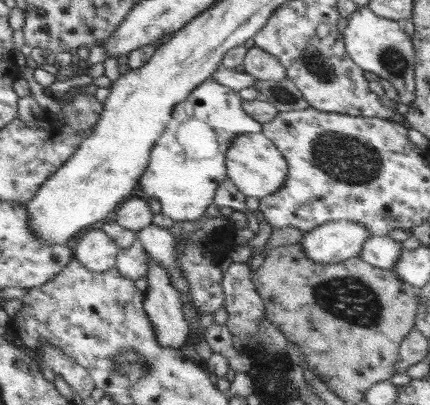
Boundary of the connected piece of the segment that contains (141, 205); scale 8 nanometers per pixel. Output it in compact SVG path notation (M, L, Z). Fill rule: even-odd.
M142 193L130 197L124 205L120 205L116 209L116 221L122 227L128 227L136 233L142 231L144 227L152 225L152 219L154 219L154 211L148 205L148 197L144 197Z

